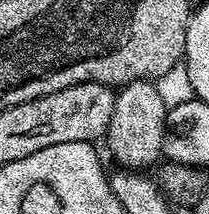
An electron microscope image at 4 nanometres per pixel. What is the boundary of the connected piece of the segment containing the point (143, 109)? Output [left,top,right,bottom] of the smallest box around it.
[107,79,166,169]

